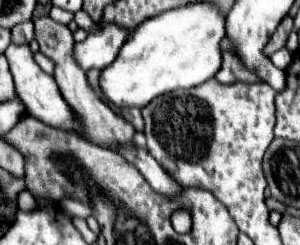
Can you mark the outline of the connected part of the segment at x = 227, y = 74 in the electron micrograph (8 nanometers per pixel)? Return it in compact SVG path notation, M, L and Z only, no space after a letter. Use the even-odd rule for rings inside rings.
M228 38L221 41L222 49L222 66L215 78L222 84L229 84L233 82L249 82L249 76L256 76L249 71L242 62L238 60L237 56L233 54L233 45Z

